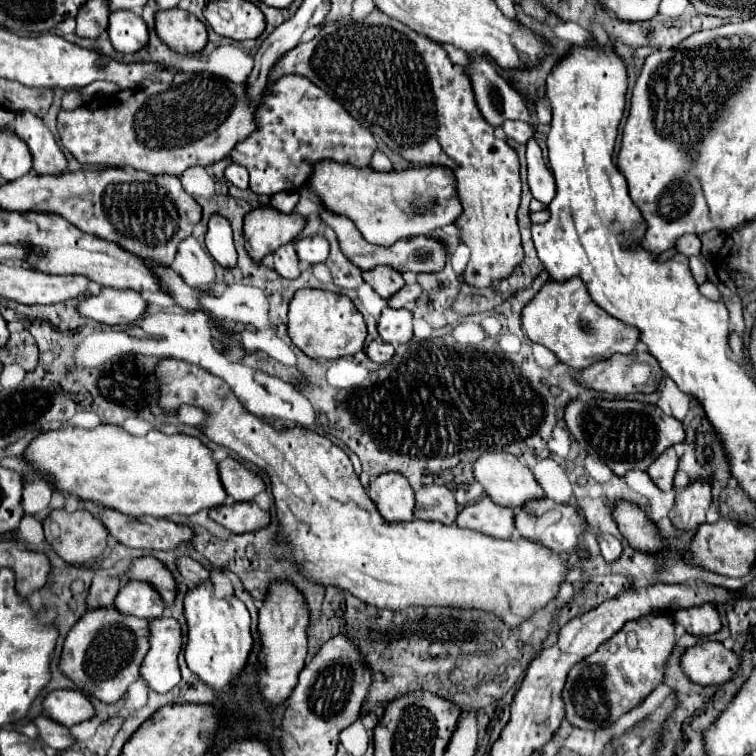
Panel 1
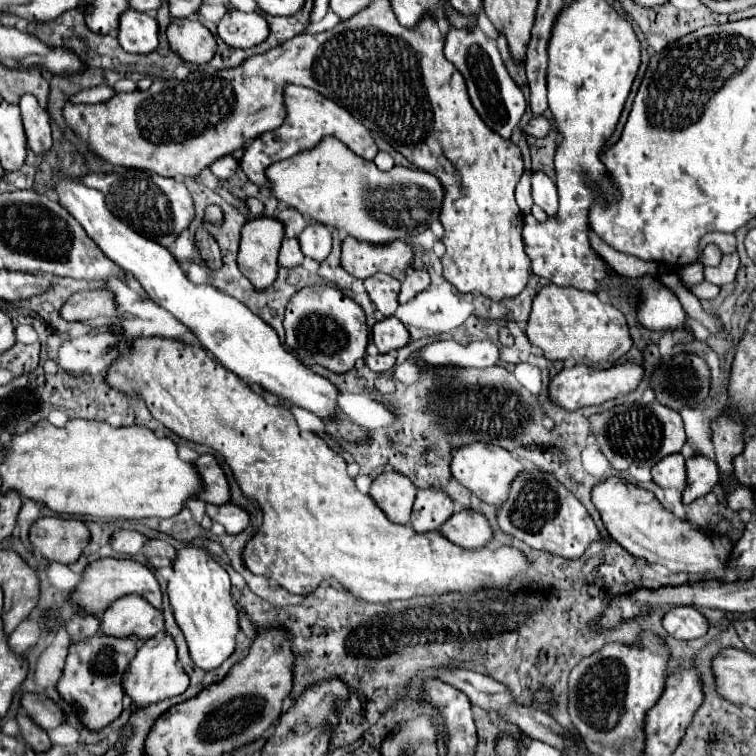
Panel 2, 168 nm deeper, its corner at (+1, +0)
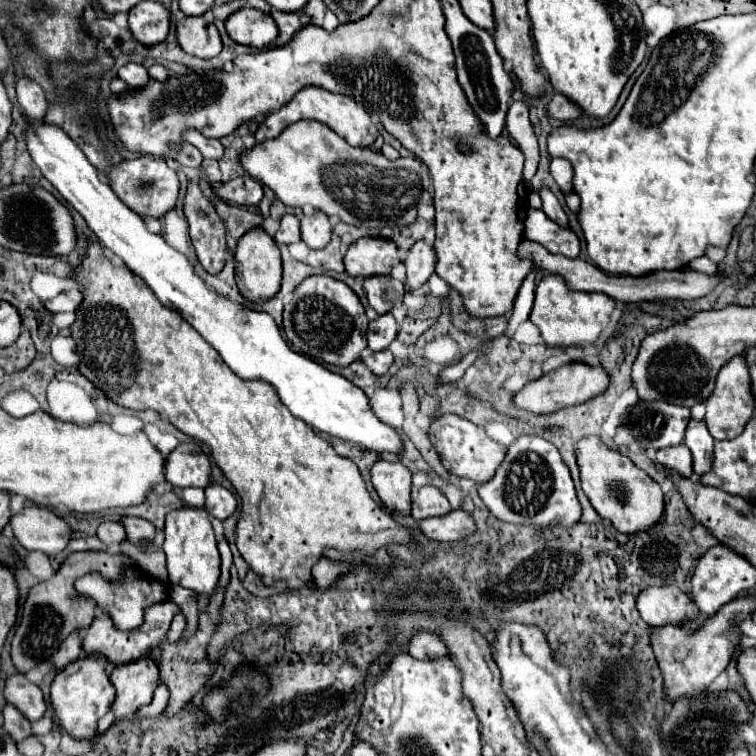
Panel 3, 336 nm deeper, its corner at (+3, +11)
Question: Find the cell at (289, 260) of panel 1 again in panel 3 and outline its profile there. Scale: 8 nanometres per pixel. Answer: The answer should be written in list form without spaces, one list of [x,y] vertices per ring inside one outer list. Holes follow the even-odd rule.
[[[285,214],[281,218],[281,228],[275,234],[275,242],[279,242],[279,244],[291,244],[291,242],[299,242],[299,240],[301,240],[299,218],[295,214]]]

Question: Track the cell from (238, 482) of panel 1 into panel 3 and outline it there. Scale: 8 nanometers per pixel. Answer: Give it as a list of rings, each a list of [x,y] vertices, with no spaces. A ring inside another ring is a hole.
[[[195,442],[179,444],[165,458],[165,480],[175,488],[205,488],[209,472],[209,458]]]

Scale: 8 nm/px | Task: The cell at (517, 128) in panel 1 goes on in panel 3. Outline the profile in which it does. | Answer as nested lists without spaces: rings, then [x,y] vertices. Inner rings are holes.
[[[555,94],[547,106],[549,114],[557,120],[575,120],[577,116],[581,116],[581,110],[563,94]]]

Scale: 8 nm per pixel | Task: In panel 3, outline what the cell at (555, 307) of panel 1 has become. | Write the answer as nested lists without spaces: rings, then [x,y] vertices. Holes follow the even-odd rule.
[[[557,274],[545,276],[535,290],[535,304],[529,320],[541,330],[547,346],[587,346],[599,340],[607,330],[609,316],[615,308],[613,298],[601,292],[577,292],[567,288],[567,284]]]

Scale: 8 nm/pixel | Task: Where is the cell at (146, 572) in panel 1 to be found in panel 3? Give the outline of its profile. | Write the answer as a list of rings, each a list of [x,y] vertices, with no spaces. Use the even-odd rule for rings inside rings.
[[[75,552],[75,554],[69,554],[61,562],[57,572],[49,580],[33,586],[27,594],[25,604],[23,604],[21,622],[15,628],[15,636],[11,642],[11,660],[13,660],[15,668],[21,674],[29,672],[31,668],[47,662],[71,632],[75,632],[75,630],[81,632],[91,626],[91,622],[97,614],[97,606],[93,604],[93,600],[81,600],[77,596],[77,592],[73,592],[73,584],[79,576],[97,568],[97,572],[101,572],[105,578],[117,580],[117,578],[121,578],[121,572],[125,570],[125,566],[135,566],[135,562],[123,554]]]

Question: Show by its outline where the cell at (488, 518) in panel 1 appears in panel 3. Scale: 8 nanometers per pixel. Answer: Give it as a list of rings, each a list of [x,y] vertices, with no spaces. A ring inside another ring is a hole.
[[[453,510],[449,516],[439,516],[439,518],[425,518],[419,522],[419,530],[435,542],[451,542],[459,540],[459,536],[465,536],[473,532],[475,524],[471,514],[463,510]]]

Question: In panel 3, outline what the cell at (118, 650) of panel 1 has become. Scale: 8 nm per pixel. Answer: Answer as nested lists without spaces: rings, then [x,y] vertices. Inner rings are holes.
[[[91,656],[89,660],[81,658],[79,662],[69,664],[61,670],[51,684],[51,706],[55,712],[55,720],[59,728],[71,736],[73,740],[87,740],[97,734],[97,722],[101,716],[109,712],[109,704],[113,704],[113,684],[109,684],[105,660],[97,660]]]

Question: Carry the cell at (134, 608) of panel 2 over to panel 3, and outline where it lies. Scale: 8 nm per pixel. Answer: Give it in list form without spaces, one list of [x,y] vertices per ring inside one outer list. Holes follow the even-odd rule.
[[[159,602],[149,606],[149,612],[145,612],[145,624],[143,628],[137,628],[133,632],[117,632],[117,628],[113,628],[113,622],[109,620],[109,616],[105,614],[97,614],[97,618],[93,620],[93,624],[87,628],[85,636],[83,636],[83,654],[85,656],[93,656],[99,654],[103,656],[113,668],[121,666],[121,664],[129,664],[135,662],[143,656],[147,656],[155,646],[161,644],[161,640],[167,636],[167,630],[171,626],[173,616],[179,612],[179,606],[173,602]]]

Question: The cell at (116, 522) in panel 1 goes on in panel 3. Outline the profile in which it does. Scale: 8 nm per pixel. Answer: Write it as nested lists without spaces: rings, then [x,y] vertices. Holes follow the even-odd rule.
[[[101,522],[97,528],[97,538],[103,540],[125,540],[125,528],[119,522]]]

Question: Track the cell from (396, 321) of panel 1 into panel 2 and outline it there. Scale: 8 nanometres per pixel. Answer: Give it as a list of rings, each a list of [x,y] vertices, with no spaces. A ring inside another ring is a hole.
[[[395,315],[385,317],[383,321],[377,321],[371,333],[373,333],[373,343],[377,345],[379,353],[391,353],[409,343],[409,331]]]

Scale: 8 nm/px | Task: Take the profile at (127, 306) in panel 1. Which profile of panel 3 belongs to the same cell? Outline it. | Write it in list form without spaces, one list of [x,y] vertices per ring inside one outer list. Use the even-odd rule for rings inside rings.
[[[73,288],[73,290],[69,290],[69,292],[63,292],[63,294],[55,296],[55,298],[51,298],[51,300],[45,300],[43,306],[45,306],[49,312],[57,314],[57,312],[75,312],[79,302],[81,302],[81,292],[79,292],[77,288]]]

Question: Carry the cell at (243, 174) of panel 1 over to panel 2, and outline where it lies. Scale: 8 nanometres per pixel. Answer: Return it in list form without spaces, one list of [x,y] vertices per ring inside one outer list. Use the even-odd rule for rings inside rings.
[[[231,155],[221,157],[219,161],[211,163],[211,171],[213,171],[213,173],[219,177],[219,179],[229,179],[231,175],[235,175],[237,167],[239,167],[239,163],[237,163],[237,161],[235,161]]]

